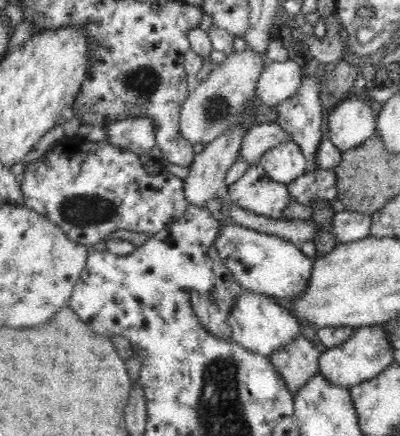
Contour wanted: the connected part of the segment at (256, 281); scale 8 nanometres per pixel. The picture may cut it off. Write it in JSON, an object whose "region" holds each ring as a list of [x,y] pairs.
{"region":[[[230,223],[223,227],[214,245],[227,270],[244,289],[265,295],[294,300],[304,292],[313,271],[313,258],[306,256],[298,245],[239,224]]]}

